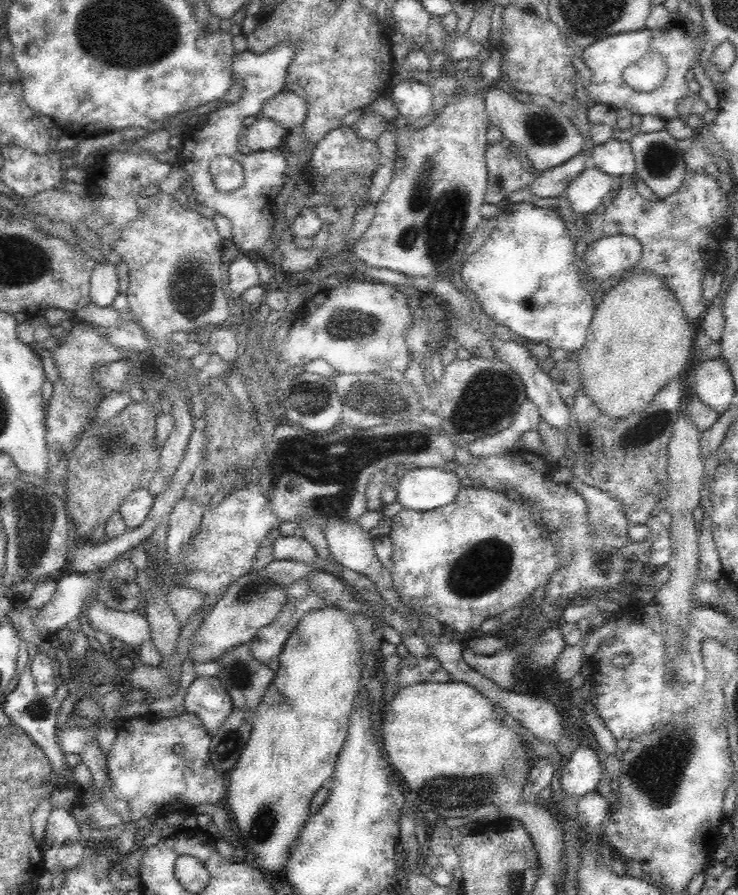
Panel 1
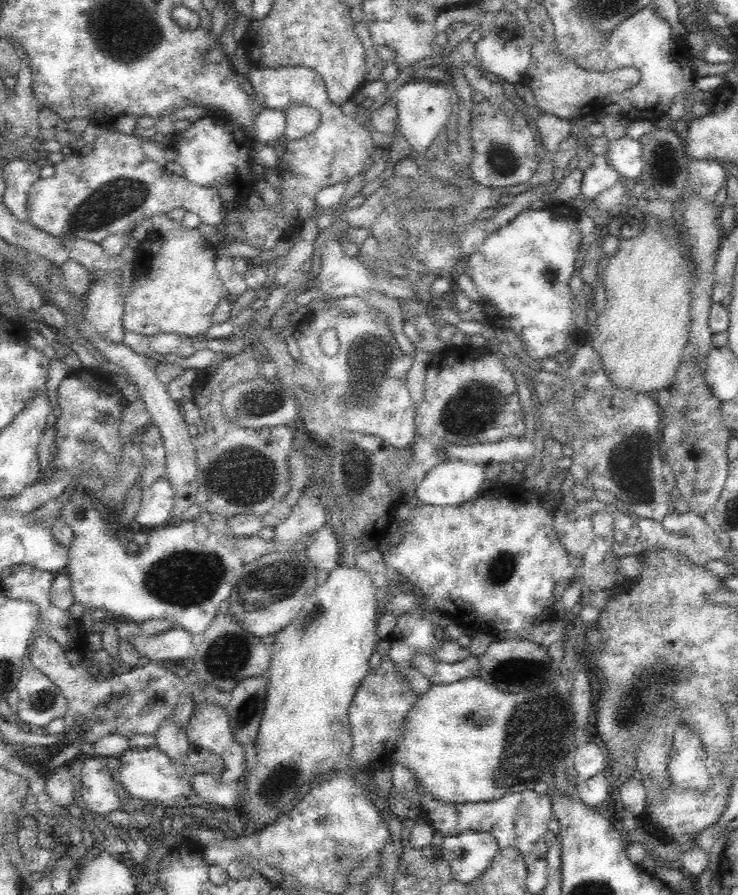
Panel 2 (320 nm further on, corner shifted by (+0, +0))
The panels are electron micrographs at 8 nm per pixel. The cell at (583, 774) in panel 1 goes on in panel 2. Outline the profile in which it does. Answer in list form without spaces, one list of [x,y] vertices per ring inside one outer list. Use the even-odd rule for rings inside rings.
[[[584,742],[572,754],[572,765],[578,780],[588,780],[598,773],[606,773],[607,757],[602,746],[594,742]]]

